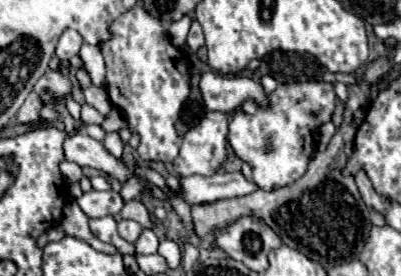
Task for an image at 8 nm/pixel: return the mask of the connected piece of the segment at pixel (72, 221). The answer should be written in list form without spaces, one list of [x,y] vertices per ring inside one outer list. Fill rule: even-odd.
[[[69,198],[67,204],[65,204],[65,208],[63,208],[63,220],[61,220],[65,232],[67,232],[69,236],[77,236],[77,238],[89,242],[89,244],[91,244],[95,250],[99,250],[99,252],[105,252],[105,254],[119,252],[113,244],[107,244],[107,242],[101,242],[99,238],[95,238],[95,236],[91,234],[89,226],[87,226],[87,220],[89,220],[89,218],[87,218],[85,212],[79,208],[77,200],[75,200],[75,198]]]

